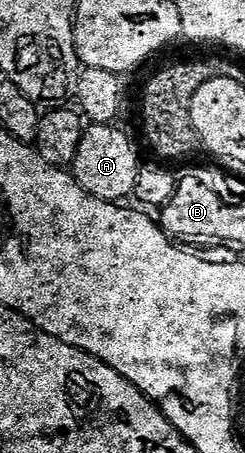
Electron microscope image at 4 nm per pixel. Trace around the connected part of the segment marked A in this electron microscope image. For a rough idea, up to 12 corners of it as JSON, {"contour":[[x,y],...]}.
{"contour":[[89,124],[70,167],[103,201],[136,191],[142,158],[115,124]]}

